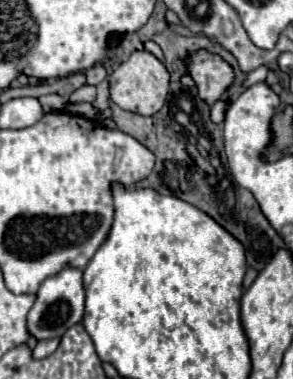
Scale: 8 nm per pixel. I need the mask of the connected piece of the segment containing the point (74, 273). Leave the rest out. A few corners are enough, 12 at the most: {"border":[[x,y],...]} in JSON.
{"border":[[82,271],[48,277],[26,317],[38,339],[84,317]]}

